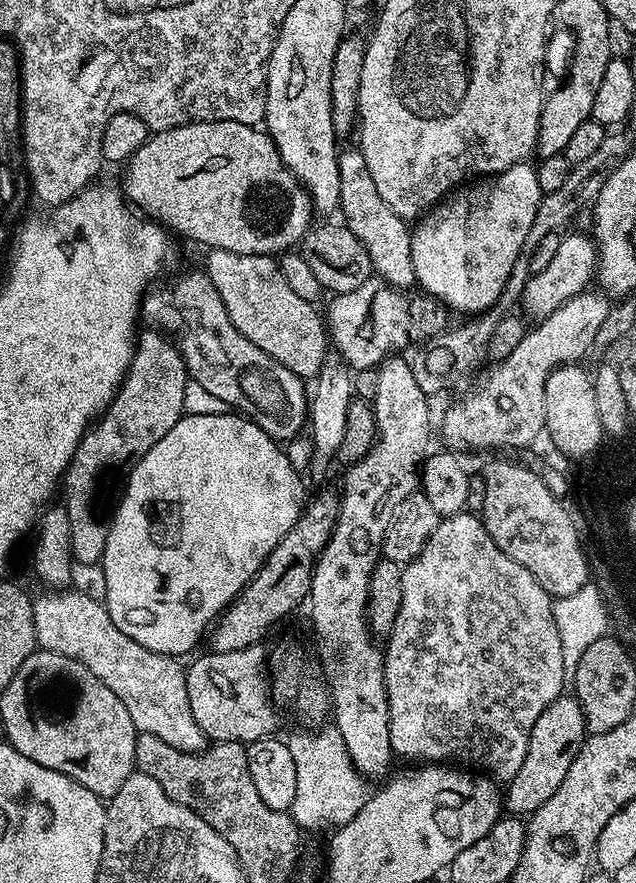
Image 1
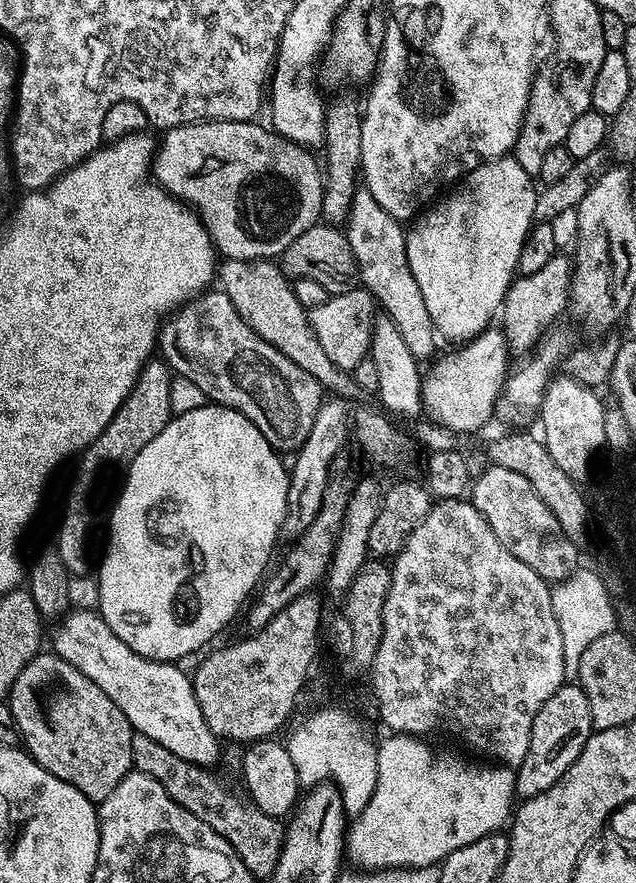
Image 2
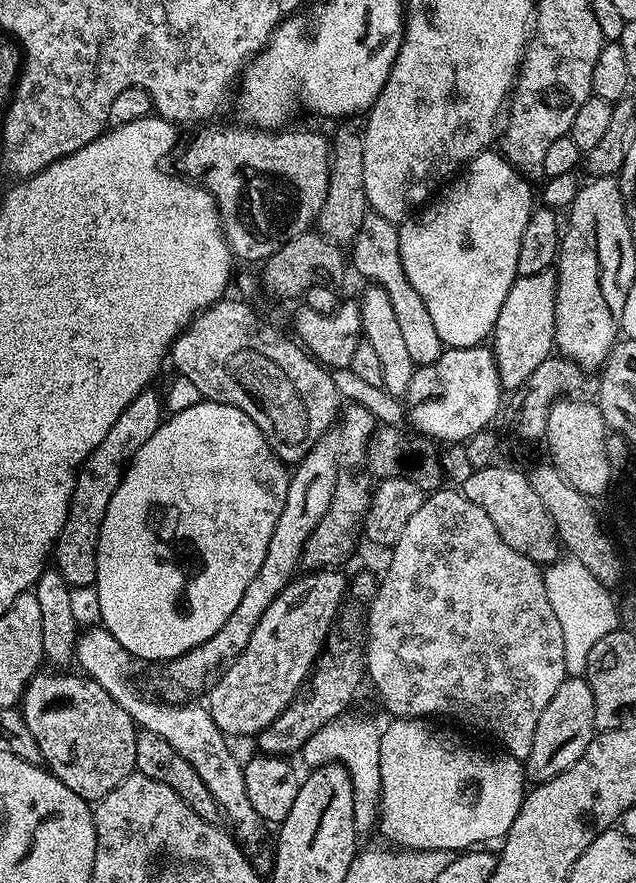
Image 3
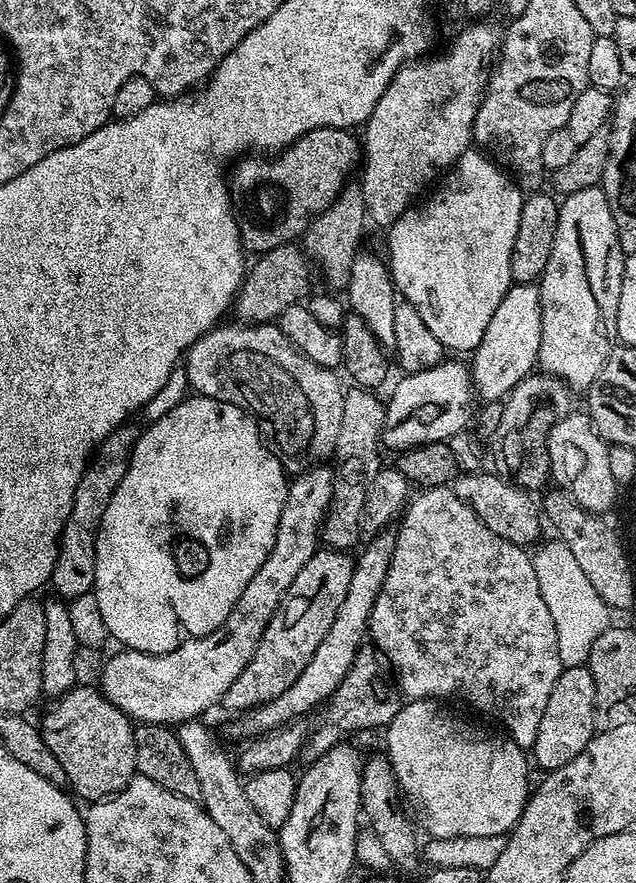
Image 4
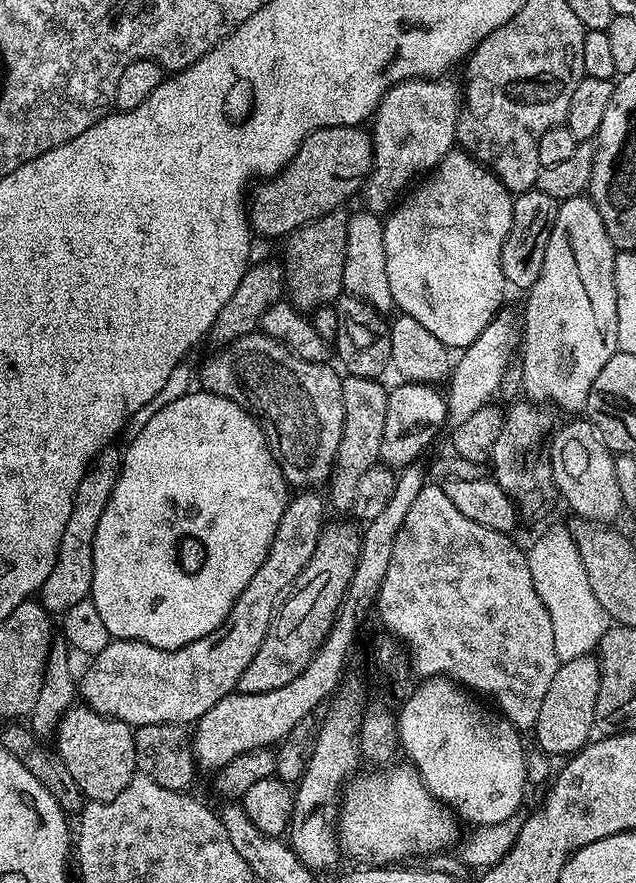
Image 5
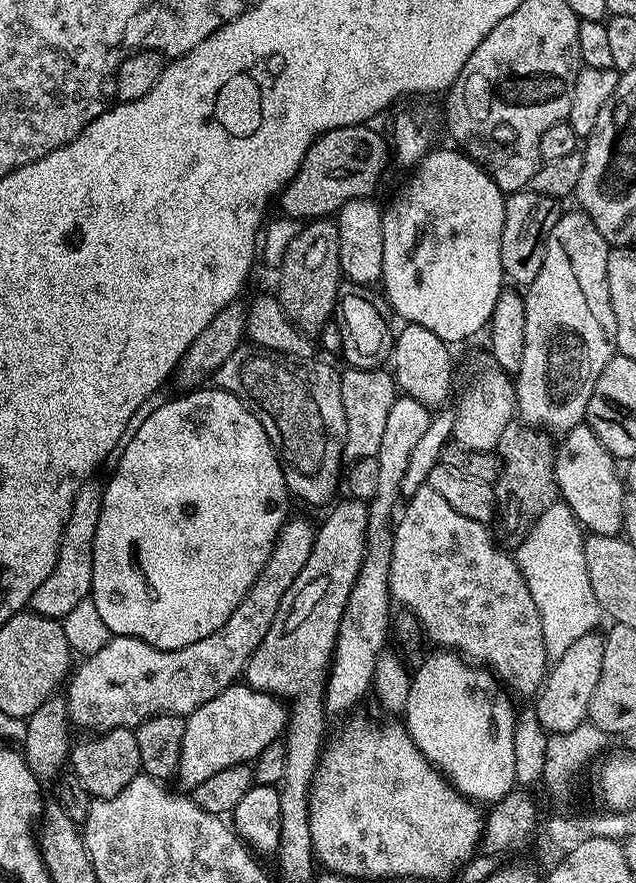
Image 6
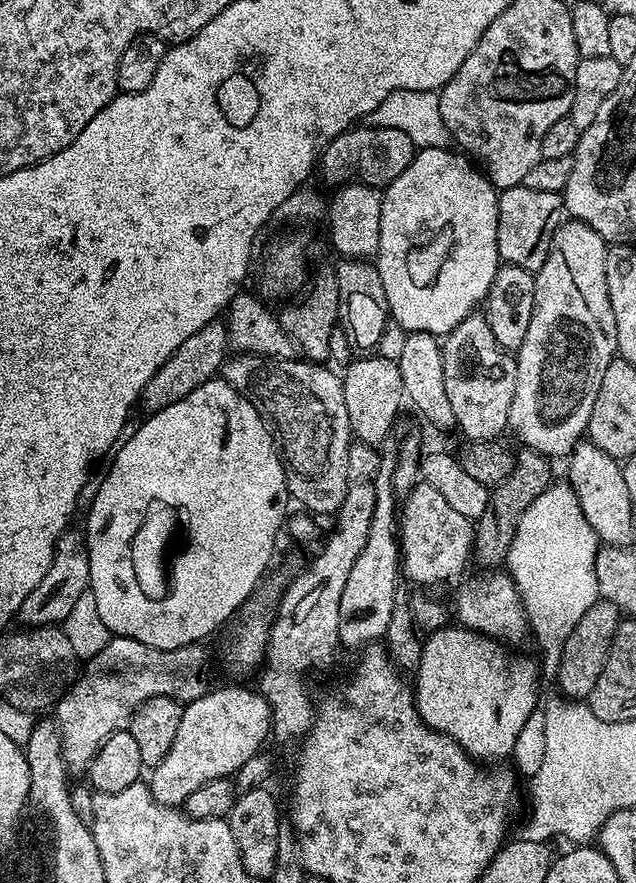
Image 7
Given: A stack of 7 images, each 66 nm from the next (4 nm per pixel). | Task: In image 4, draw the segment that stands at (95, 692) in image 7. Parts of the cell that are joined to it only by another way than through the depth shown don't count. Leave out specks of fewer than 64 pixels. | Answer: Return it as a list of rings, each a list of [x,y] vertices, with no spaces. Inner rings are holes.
[[[317,466],[308,469],[307,472],[299,473],[289,483],[288,497],[278,522],[278,534],[274,534],[274,546],[266,562],[258,566],[258,574],[250,578],[250,586],[242,590],[242,598],[238,598],[234,610],[230,610],[226,622],[222,622],[218,630],[205,636],[181,639],[176,651],[166,654],[150,654],[133,648],[116,650],[120,652],[114,653],[105,662],[98,681],[100,691],[111,704],[118,706],[118,710],[125,712],[133,721],[142,724],[179,726],[200,718],[207,708],[219,705],[223,701],[226,690],[237,687],[242,670],[246,670],[246,666],[254,658],[254,650],[258,650],[258,642],[270,618],[274,618],[278,606],[284,601],[284,595],[290,590],[294,578],[298,578],[302,566],[306,566],[306,562],[310,562],[310,558],[318,550],[318,545],[321,543],[320,529],[324,527],[324,516],[332,501],[332,474],[331,467]]]

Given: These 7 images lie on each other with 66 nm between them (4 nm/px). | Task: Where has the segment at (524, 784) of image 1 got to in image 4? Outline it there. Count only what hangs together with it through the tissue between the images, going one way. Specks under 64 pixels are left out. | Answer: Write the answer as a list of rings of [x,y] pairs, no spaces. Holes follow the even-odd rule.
[[[586,666],[565,667],[558,682],[554,682],[554,690],[550,690],[550,702],[546,702],[542,722],[538,722],[538,738],[531,746],[531,759],[535,767],[537,764],[538,767],[544,768],[545,773],[553,772],[555,768],[566,766],[566,762],[578,758],[578,754],[586,750],[597,731],[594,678]]]

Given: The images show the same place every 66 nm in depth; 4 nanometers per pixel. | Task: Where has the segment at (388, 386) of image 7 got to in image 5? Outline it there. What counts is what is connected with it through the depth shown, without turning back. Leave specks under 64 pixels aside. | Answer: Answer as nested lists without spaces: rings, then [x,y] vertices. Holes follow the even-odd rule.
[[[345,375],[341,379],[340,385],[342,386],[342,410],[344,411],[344,425],[342,426],[342,442],[338,442],[338,450],[336,451],[336,463],[332,466],[332,474],[330,477],[330,485],[332,484],[332,500],[330,496],[330,504],[337,508],[340,512],[346,514],[352,512],[354,506],[354,498],[358,498],[358,482],[362,482],[362,474],[366,474],[366,470],[370,470],[370,466],[374,466],[380,460],[380,451],[382,450],[382,429],[386,427],[386,402],[388,401],[389,389],[383,388],[380,385],[379,379],[371,380],[370,378],[362,378],[361,376]]]

